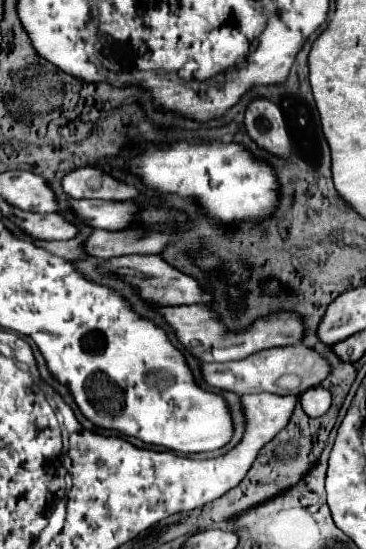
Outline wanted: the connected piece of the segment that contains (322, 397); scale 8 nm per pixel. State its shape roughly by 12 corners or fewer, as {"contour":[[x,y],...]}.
{"contour":[[323,386],[301,396],[307,416],[319,418],[331,406],[331,392]]}

